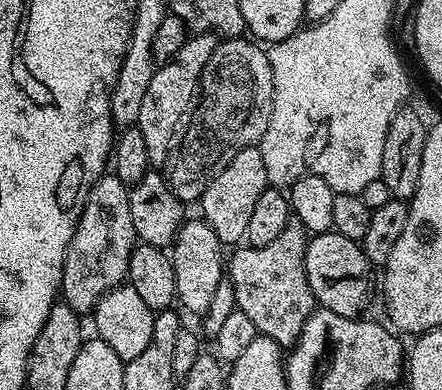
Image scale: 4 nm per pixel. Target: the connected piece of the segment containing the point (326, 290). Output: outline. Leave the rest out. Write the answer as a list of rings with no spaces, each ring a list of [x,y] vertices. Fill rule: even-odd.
[[[337,232],[316,233],[307,242],[305,275],[318,308],[333,311],[333,315],[358,318],[371,297],[370,259],[363,254],[362,244]]]

